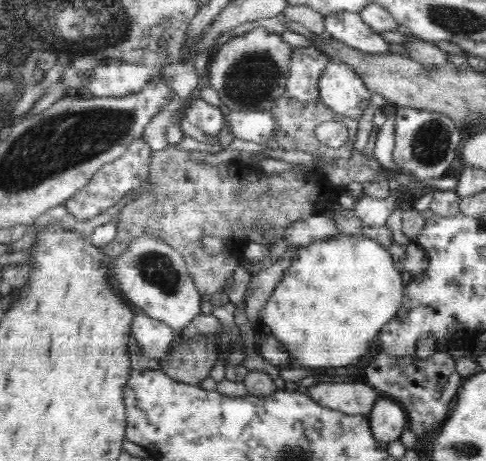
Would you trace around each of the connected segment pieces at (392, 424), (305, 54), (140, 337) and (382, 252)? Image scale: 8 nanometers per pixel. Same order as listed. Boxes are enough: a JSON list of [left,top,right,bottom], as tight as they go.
[[368,396,407,445],[284,47,331,101],[130,312,176,360],[258,231,404,367]]

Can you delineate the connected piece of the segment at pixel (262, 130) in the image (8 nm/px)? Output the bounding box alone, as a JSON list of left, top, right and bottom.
[224,110,275,144]

